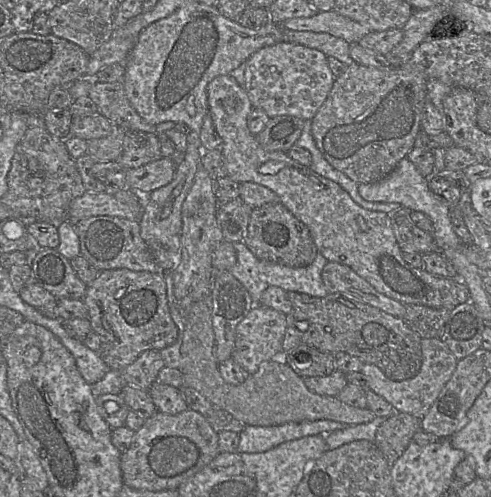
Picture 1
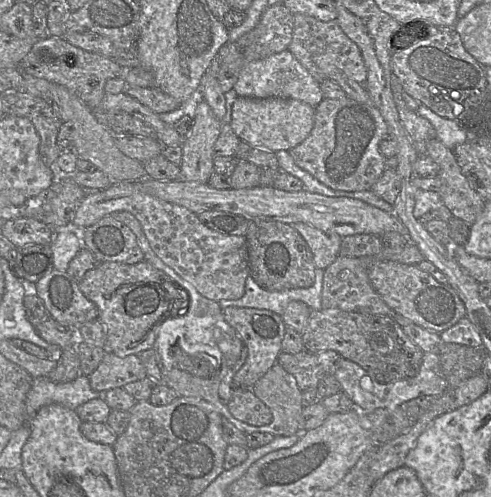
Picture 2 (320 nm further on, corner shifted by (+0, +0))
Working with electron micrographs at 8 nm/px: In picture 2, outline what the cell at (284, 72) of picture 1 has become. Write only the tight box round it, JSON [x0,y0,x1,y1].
[233,49,324,107]

